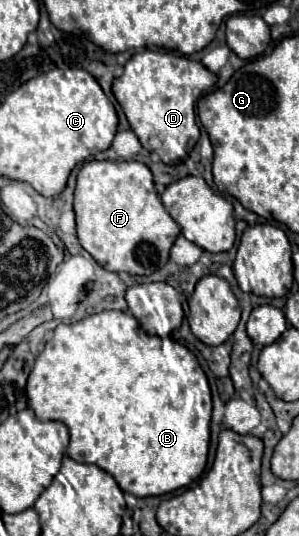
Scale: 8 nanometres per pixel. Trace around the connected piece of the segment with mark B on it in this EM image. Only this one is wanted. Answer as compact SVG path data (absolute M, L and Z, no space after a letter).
M101 311L95 315L89 315L77 323L59 323L53 331L53 337L47 341L45 349L41 351L41 355L35 361L35 367L31 371L27 379L27 403L28 407L35 411L39 421L47 421L47 419L55 419L55 421L63 421L69 427L71 433L69 447L66 449L66 455L79 461L79 463L93 463L97 467L101 467L103 471L107 471L117 485L125 491L131 493L135 497L149 497L149 495L165 495L171 493L179 487L187 487L189 483L197 481L205 472L208 458L208 450L210 445L210 424L212 416L212 396L208 379L201 369L197 358L189 349L185 349L183 345L171 337L160 338L157 336L149 336L137 323L137 319L127 313L127 311Z

